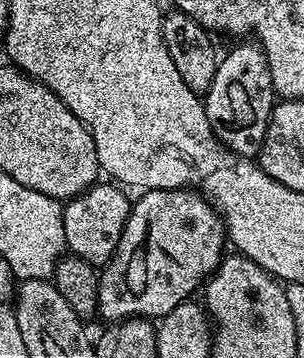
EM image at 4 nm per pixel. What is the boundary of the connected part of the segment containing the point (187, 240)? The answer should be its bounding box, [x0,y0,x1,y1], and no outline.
[98,189,229,321]

